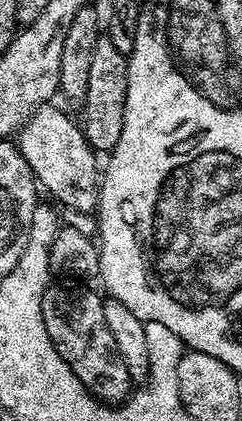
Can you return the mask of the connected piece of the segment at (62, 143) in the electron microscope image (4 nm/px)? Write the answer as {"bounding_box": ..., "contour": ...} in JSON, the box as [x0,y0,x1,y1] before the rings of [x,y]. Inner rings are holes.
{"bounding_box":[17,106,101,212],"contour":[[[44,106],[32,114],[28,123],[17,133],[19,152],[29,162],[38,187],[52,196],[52,201],[60,200],[67,208],[75,212],[96,211],[99,202],[101,183],[100,165],[95,165],[96,153],[83,137],[82,127],[75,124],[59,108]]]}

